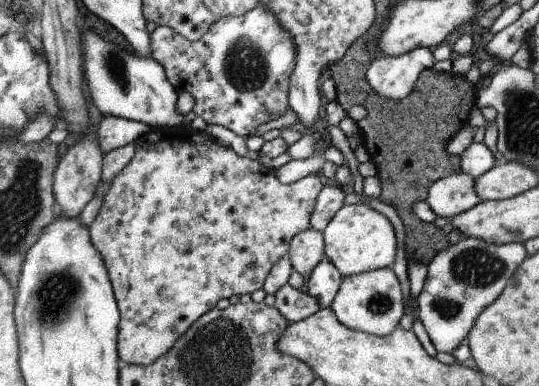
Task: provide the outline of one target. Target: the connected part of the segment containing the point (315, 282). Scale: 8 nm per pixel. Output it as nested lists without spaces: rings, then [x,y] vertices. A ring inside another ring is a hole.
[[[324,254],[324,257],[314,266],[308,277],[308,293],[319,301],[323,309],[326,309],[332,303],[340,287],[343,278],[341,272]]]

